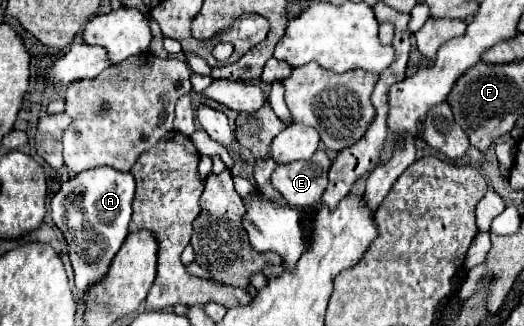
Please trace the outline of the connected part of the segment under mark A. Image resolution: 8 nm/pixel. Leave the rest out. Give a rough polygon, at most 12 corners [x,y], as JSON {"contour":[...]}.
{"contour":[[88,168],[50,198],[76,288],[128,236],[132,172]]}

